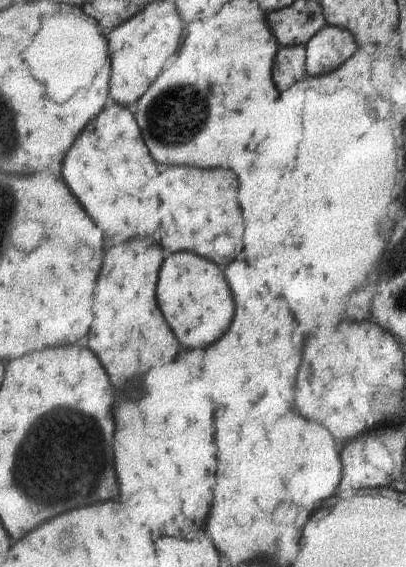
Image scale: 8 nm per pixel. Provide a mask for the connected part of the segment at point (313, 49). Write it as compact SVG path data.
M327 24L307 44L307 75L334 72L359 51L354 33L341 26Z

